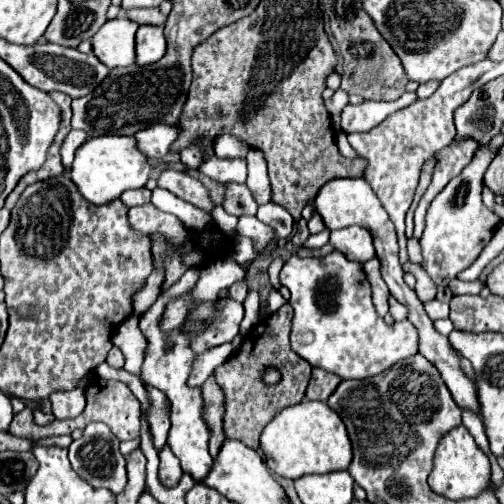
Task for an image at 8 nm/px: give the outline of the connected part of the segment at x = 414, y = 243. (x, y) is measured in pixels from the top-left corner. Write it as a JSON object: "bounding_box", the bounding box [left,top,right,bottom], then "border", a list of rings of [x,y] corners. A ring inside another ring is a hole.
{"bounding_box":[407,237,422,264],"border":[[[411,237],[407,240],[407,253],[410,262],[416,264],[422,262],[421,248],[417,238]]]}

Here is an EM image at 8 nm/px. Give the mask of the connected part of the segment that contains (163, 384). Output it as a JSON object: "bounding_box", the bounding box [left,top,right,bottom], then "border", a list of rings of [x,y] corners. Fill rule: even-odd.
{"bounding_box":[140,268,212,480],"border":[[[192,268],[186,271],[186,274],[180,278],[178,284],[172,284],[158,300],[156,304],[152,304],[152,308],[148,312],[144,312],[140,316],[140,330],[146,336],[148,344],[144,350],[144,362],[142,362],[142,380],[146,384],[156,386],[158,390],[162,390],[170,404],[172,404],[172,412],[170,412],[170,436],[168,436],[168,446],[172,448],[172,452],[178,456],[184,472],[188,472],[190,476],[194,476],[194,480],[204,478],[208,474],[208,468],[212,466],[212,456],[208,454],[208,426],[202,420],[202,402],[200,402],[200,388],[188,388],[186,380],[190,374],[190,364],[194,360],[194,352],[188,348],[188,332],[184,328],[174,330],[168,338],[174,342],[172,350],[166,350],[164,346],[164,334],[158,330],[158,320],[162,316],[162,310],[166,306],[168,300],[188,292],[192,288],[192,284],[198,281],[200,270]]]}

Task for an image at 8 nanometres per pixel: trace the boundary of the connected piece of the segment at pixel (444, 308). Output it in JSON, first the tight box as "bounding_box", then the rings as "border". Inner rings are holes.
{"bounding_box":[426,300,448,320],"border":[[[438,300],[426,304],[426,312],[432,320],[440,320],[440,318],[448,318],[448,304],[442,304]]]}

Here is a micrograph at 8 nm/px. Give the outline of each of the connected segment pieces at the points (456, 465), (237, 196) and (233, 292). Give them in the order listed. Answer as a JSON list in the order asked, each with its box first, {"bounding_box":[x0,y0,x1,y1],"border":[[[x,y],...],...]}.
[{"bounding_box":[428,428,490,500],"border":[[[452,428],[446,432],[436,448],[434,454],[434,468],[428,476],[428,484],[436,494],[442,494],[444,498],[452,500],[464,500],[464,498],[474,498],[478,496],[490,482],[490,460],[486,452],[474,442],[472,434],[464,428]]]},{"bounding_box":[222,182,256,216],"border":[[[226,182],[226,198],[222,202],[222,208],[228,214],[236,216],[254,216],[256,214],[256,202],[248,190],[246,184],[238,182]]]},{"bounding_box":[230,276,248,302],"border":[[[246,276],[244,280],[240,280],[240,282],[236,282],[236,284],[232,284],[232,286],[230,286],[230,298],[238,300],[238,302],[242,302],[242,300],[244,300],[246,292],[248,292],[248,276]]]}]

